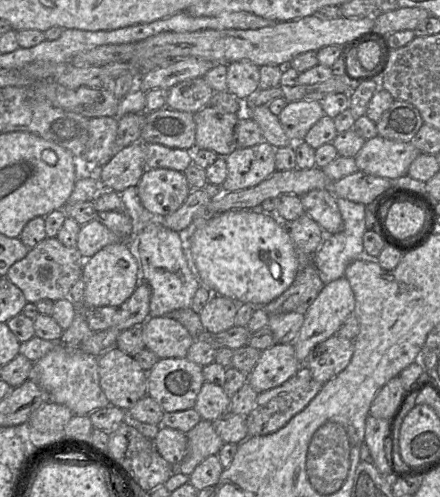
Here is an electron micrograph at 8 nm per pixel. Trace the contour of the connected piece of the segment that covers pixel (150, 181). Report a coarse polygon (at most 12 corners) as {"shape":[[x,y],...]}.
{"shape":[[146,169],[136,189],[143,207],[175,212],[193,190],[183,172]]}

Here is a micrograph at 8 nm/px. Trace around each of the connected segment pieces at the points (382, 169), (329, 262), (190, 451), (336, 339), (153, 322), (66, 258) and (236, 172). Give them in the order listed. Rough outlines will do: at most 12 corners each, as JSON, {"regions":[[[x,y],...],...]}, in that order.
{"regions":[[[377,135],[354,158],[359,171],[391,180],[420,153]],[[336,201],[344,221],[313,254],[324,284],[352,261],[377,262],[363,245],[365,205]],[[201,419],[186,433],[187,455],[177,471],[190,476],[217,455],[224,442],[213,421]],[[333,335],[317,344],[305,365],[324,384],[343,371],[354,340]],[[170,317],[142,324],[146,349],[185,358],[194,339]],[[46,237],[6,276],[27,302],[69,298],[77,246]],[[268,142],[225,157],[224,192],[254,187],[275,171]]]}

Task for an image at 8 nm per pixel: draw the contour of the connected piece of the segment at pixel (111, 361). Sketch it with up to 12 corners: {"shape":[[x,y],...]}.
{"shape":[[112,347],[97,358],[110,405],[128,411],[147,395],[147,372]]}

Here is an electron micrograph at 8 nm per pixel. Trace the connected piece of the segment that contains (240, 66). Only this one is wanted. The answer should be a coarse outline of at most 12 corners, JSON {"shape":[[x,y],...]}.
{"shape":[[227,65],[227,91],[245,101],[259,90],[259,67]]}

